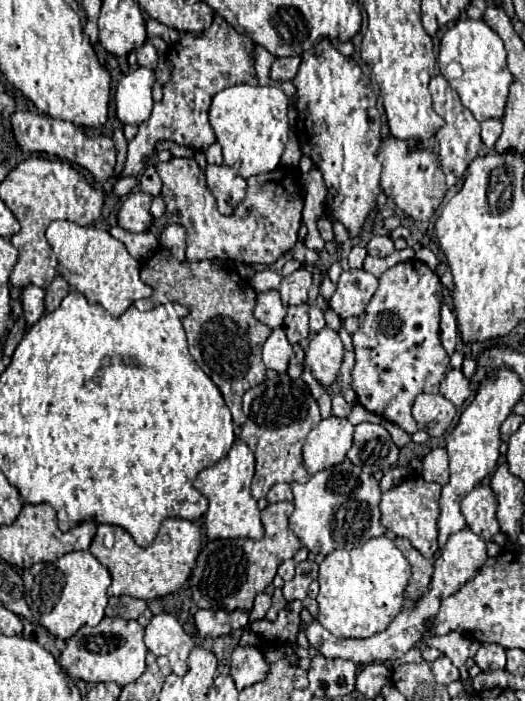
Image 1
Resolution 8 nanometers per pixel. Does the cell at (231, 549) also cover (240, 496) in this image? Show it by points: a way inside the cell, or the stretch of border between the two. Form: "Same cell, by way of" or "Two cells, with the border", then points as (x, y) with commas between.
Two cells, with the border (205, 540), (211, 541), (219, 538), (250, 538), (253, 540), (260, 540), (265, 533), (265, 529), (260, 517), (260, 512)

